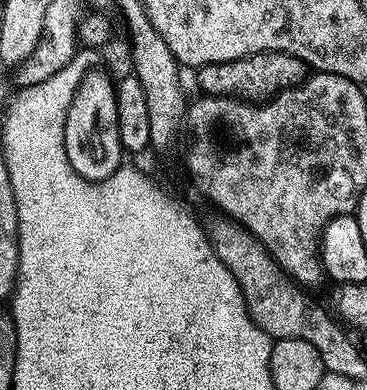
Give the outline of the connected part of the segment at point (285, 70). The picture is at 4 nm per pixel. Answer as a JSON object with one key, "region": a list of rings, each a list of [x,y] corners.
{"region":[[[257,52],[228,62],[205,64],[197,69],[198,84],[211,96],[237,96],[239,100],[265,102],[285,88],[296,88],[308,75],[308,65],[287,52]]]}

